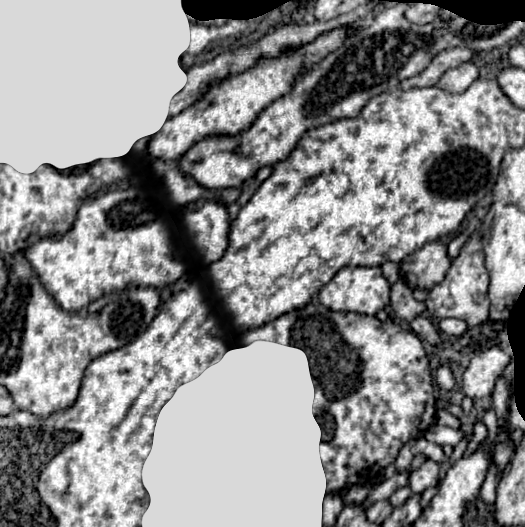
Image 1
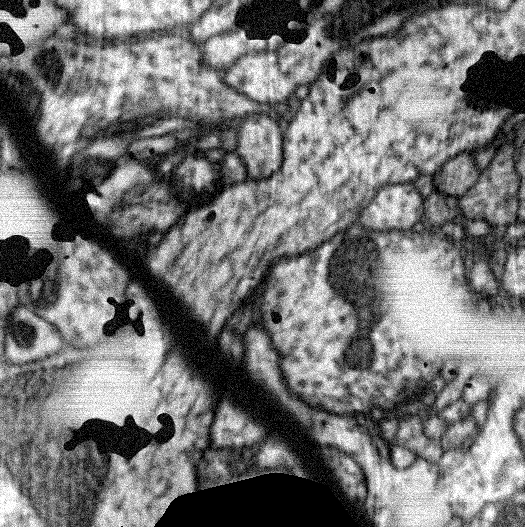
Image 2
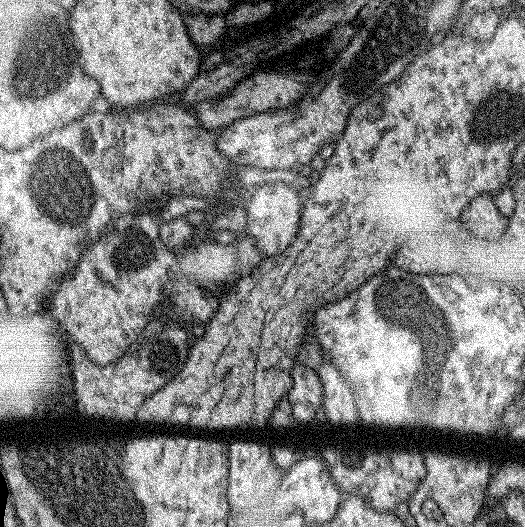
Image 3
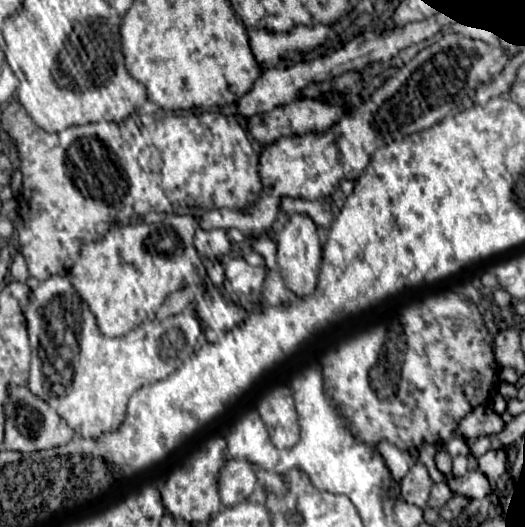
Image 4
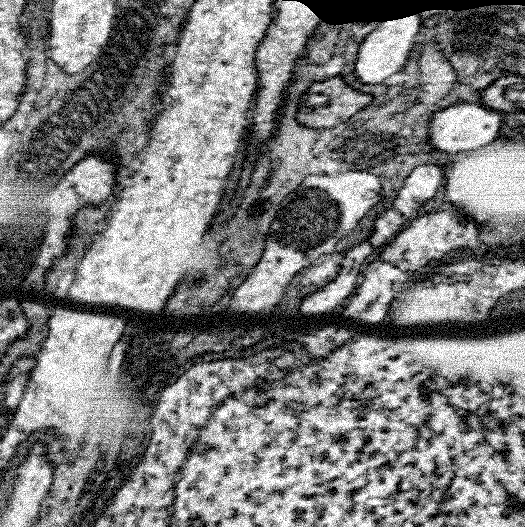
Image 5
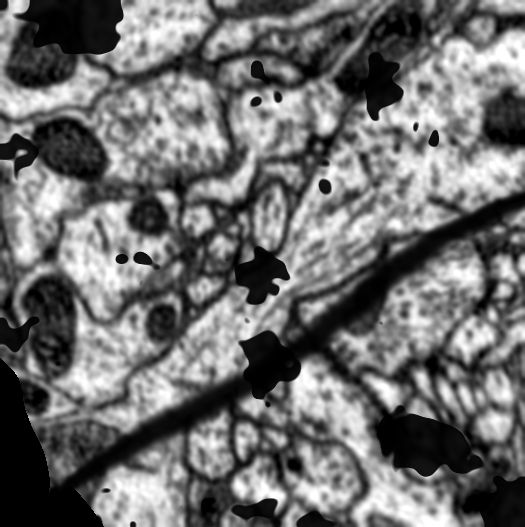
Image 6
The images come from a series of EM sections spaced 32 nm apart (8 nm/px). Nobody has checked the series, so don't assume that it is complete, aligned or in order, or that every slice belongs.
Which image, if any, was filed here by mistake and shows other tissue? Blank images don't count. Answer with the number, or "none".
5

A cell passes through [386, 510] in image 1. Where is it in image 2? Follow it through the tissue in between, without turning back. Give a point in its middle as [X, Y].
[436, 427]

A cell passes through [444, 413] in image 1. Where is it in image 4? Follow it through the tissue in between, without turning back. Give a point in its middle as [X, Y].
[516, 408]

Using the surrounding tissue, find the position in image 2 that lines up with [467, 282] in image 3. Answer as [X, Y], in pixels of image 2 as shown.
[416, 241]

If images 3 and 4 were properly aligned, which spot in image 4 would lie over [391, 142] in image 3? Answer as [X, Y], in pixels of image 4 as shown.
[416, 191]

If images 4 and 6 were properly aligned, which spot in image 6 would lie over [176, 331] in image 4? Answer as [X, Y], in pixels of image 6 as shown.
[162, 311]

